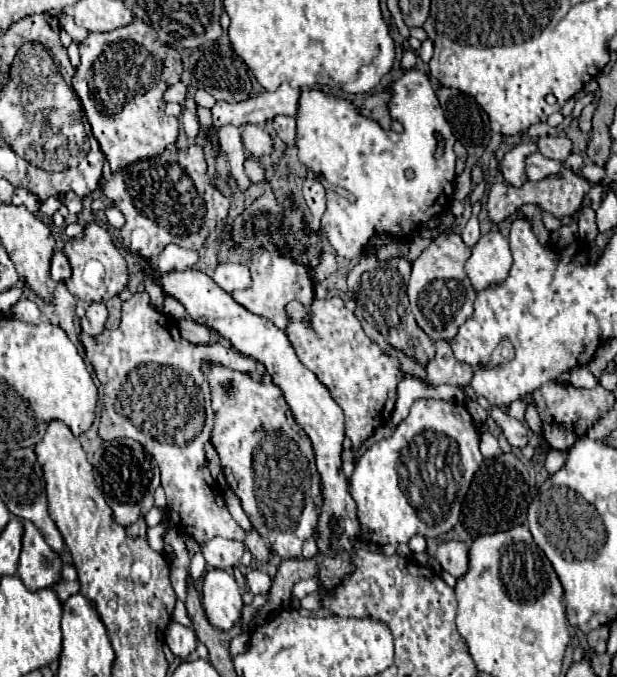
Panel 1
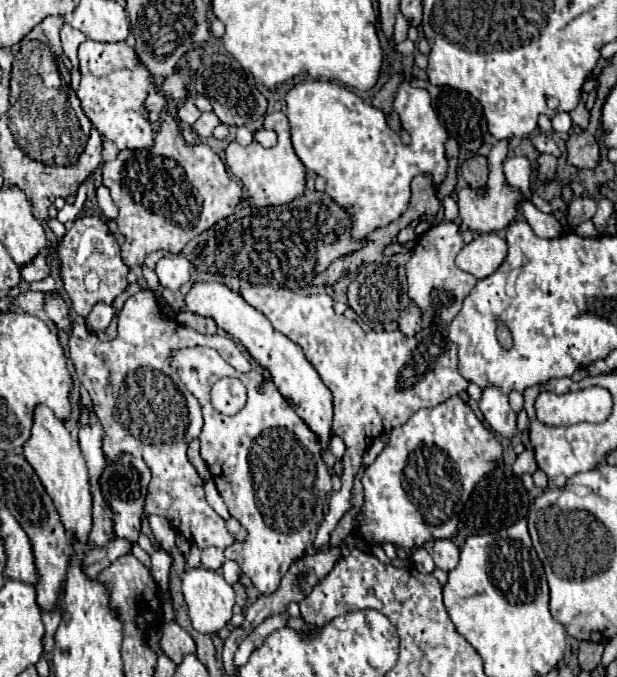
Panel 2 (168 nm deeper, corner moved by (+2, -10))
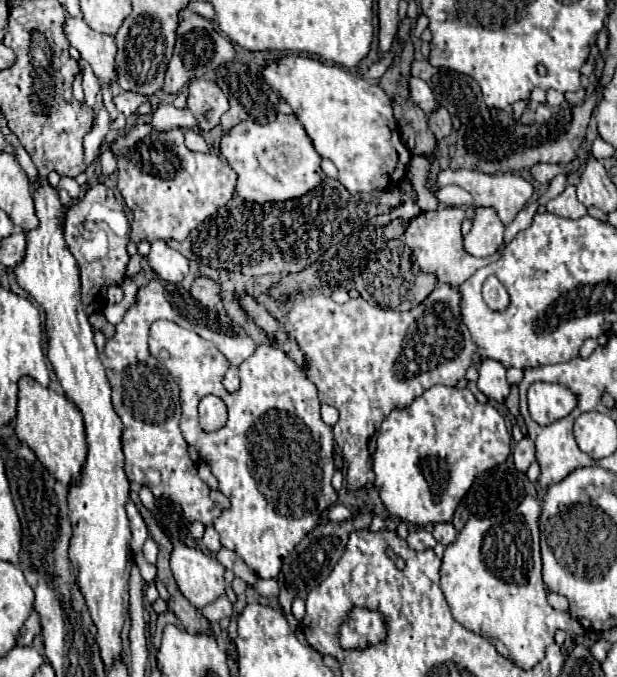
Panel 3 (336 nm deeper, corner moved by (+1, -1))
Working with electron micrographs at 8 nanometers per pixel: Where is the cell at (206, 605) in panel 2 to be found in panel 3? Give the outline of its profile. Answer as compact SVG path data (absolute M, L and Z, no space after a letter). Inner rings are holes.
M176 546L170 552L170 568L180 592L198 610L226 594L224 566L200 548Z

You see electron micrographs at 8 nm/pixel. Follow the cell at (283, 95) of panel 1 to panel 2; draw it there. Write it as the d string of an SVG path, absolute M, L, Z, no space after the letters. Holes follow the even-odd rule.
M211 111L211 113L203 113L199 119L197 119L197 123L193 125L193 131L197 133L197 135L201 135L201 137L211 137L213 135L213 129L219 125L221 121L219 121L219 117Z

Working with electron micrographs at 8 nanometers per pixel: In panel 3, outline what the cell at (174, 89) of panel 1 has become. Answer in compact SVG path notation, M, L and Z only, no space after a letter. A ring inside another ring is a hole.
M118 92L118 94L114 94L114 98L112 98L116 110L122 112L124 116L134 114L134 110L136 110L142 102L146 102L146 100L148 100L148 98L144 98L142 94L132 94L132 92Z

